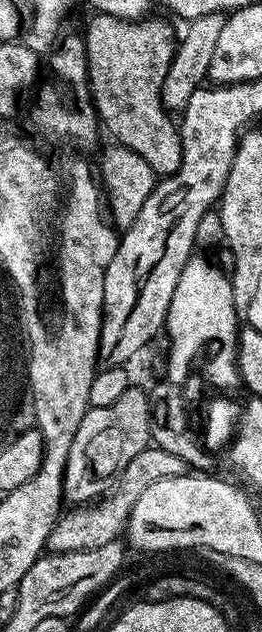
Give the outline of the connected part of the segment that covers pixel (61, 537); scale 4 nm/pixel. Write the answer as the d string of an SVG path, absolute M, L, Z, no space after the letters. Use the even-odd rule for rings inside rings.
M157 445L146 446L140 453L136 453L136 457L132 457L132 461L128 461L122 474L117 476L116 482L113 484L114 492L112 492L112 487L105 497L99 498L89 505L75 506L70 509L74 511L67 510L59 515L50 534L49 550L54 553L87 551L88 549L100 549L100 545L115 542L125 532L132 509L136 509L136 501L140 501L140 497L147 489L151 488L156 481L164 481L166 477L180 477L187 474L187 471L188 464L180 457L176 457L176 453L168 453Z

